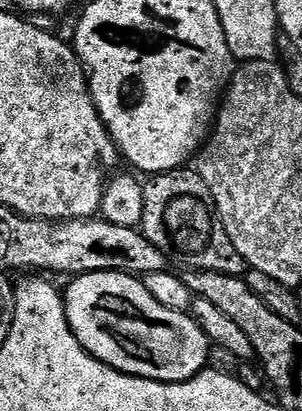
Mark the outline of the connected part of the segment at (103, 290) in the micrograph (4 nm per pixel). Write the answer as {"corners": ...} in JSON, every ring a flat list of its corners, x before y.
{"corners":[[91,272,67,281,68,289,63,289,64,309,74,330,74,338,82,342,91,356,98,358,106,366,138,378,157,380,167,384,181,384,208,368,210,341,205,332,188,312,170,310,162,302,154,299,154,294,146,290,143,279,128,272]]}

